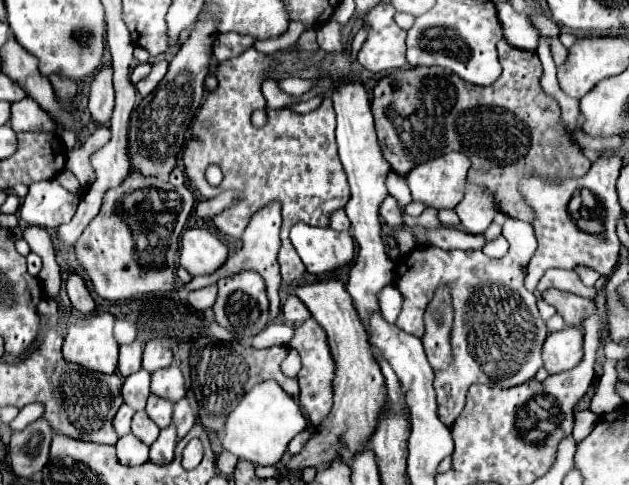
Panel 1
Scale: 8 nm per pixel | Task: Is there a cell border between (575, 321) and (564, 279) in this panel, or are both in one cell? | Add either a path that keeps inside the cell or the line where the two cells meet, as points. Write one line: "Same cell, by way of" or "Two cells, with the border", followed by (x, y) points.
Two cells, with the border (542, 294), (554, 288), (560, 291), (570, 292), (574, 295), (579, 295), (580, 297), (585, 297), (586, 299), (591, 299), (594, 301)

